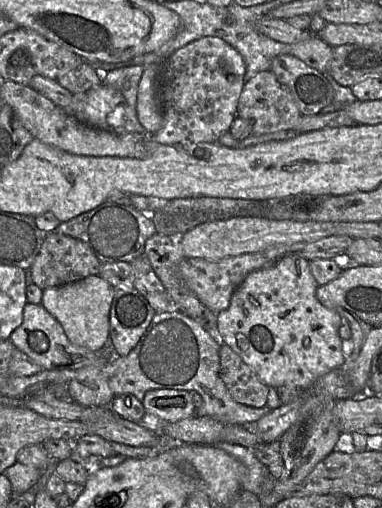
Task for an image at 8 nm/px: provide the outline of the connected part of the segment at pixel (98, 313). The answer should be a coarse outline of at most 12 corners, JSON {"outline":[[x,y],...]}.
{"outline":[[90,275],[44,289],[71,343],[109,341],[114,287]]}

